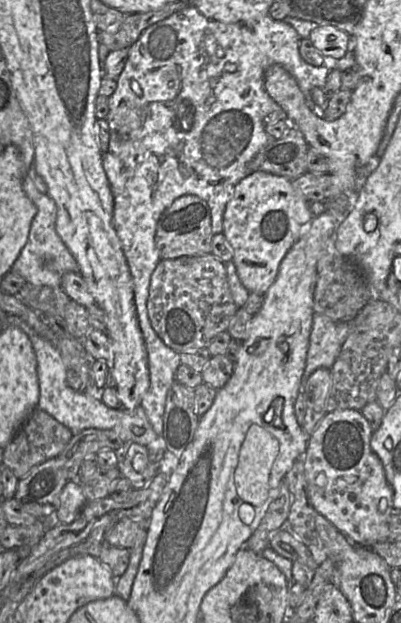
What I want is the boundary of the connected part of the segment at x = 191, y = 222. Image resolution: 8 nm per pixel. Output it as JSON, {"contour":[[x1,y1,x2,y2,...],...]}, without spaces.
{"contour":[[189,194,175,199,160,215,156,227,155,243,161,259,202,256,211,253,213,235,211,211,207,202,197,195]]}

